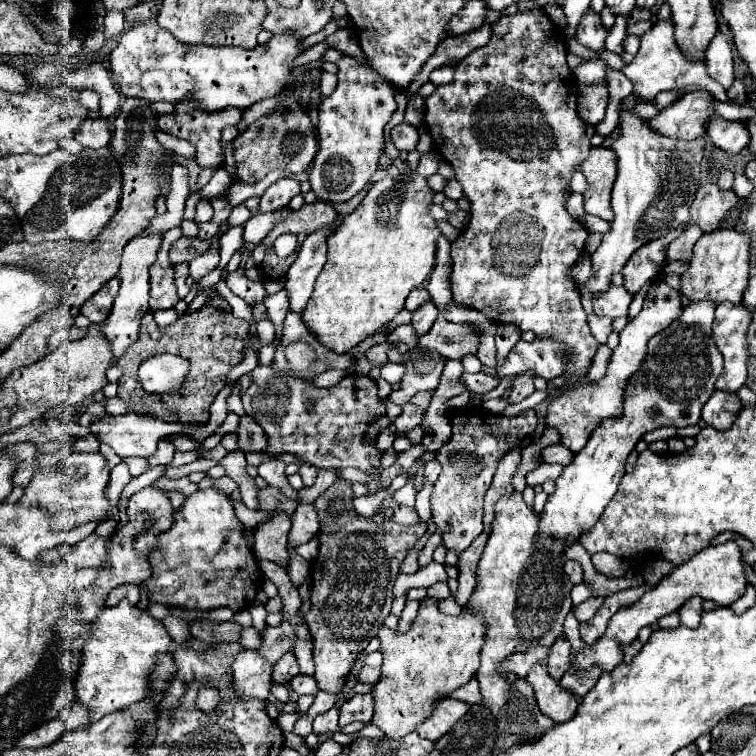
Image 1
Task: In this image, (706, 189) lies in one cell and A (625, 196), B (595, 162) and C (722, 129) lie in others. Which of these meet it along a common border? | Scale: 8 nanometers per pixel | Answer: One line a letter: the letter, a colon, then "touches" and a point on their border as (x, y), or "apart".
A: touches (692, 202)
B: apart
C: apart

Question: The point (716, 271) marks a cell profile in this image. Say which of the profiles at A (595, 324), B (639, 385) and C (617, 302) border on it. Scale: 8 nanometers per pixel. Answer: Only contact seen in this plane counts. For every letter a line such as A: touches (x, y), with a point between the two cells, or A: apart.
A: apart
B: touches (705, 299)
C: apart

